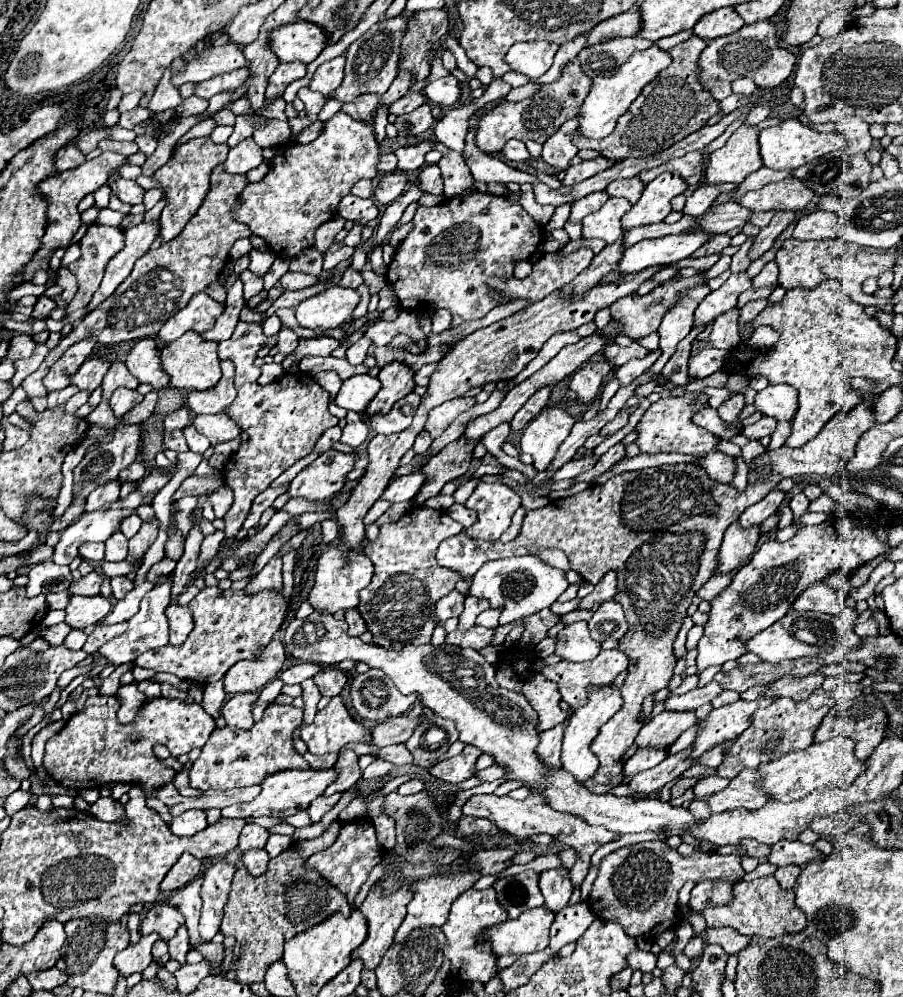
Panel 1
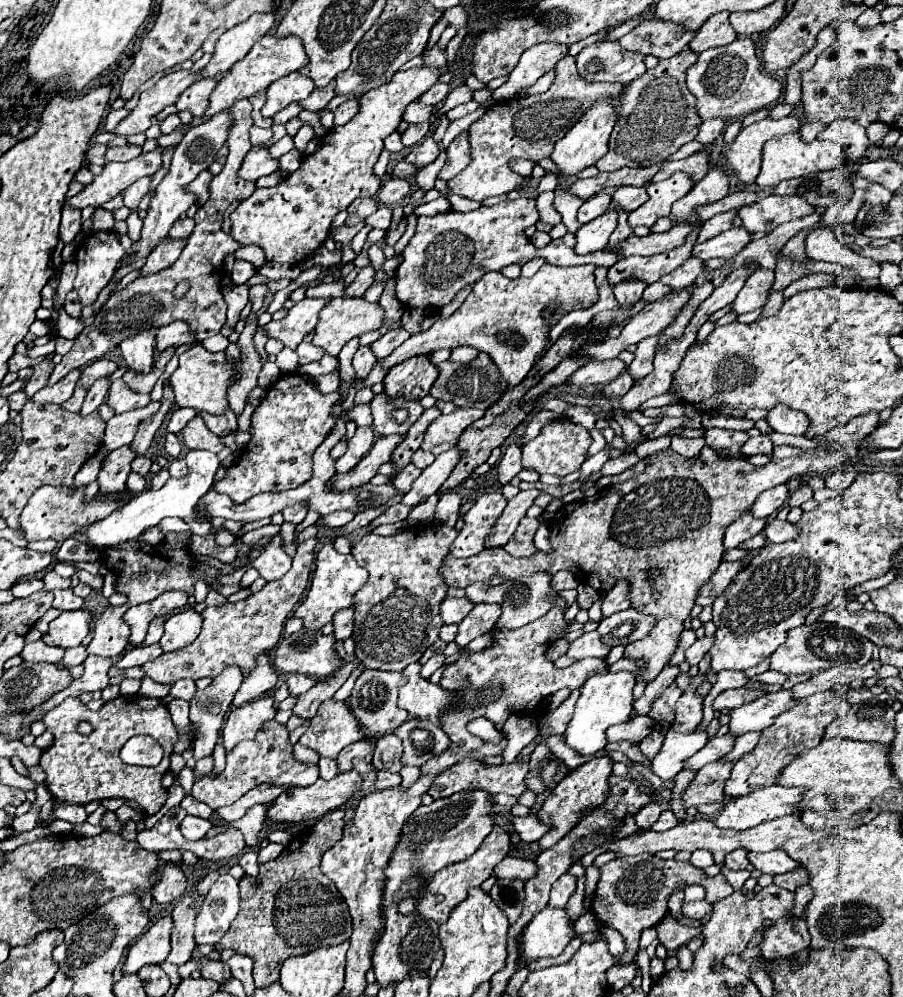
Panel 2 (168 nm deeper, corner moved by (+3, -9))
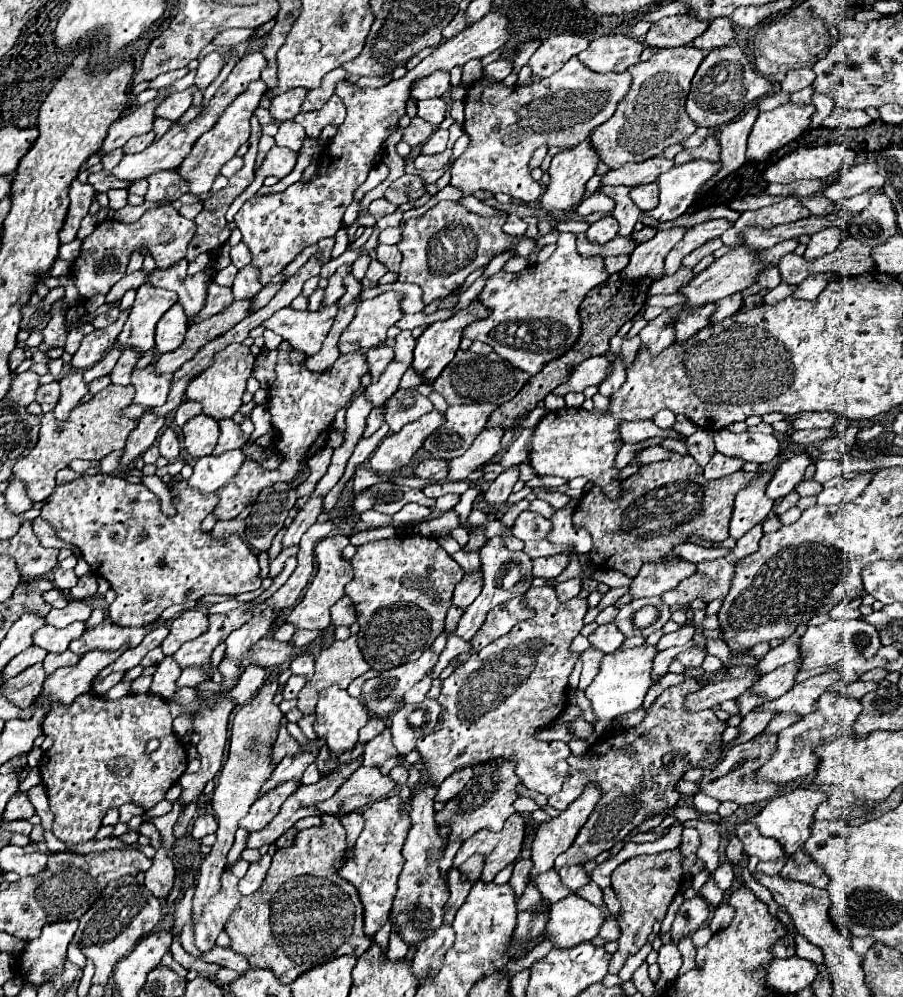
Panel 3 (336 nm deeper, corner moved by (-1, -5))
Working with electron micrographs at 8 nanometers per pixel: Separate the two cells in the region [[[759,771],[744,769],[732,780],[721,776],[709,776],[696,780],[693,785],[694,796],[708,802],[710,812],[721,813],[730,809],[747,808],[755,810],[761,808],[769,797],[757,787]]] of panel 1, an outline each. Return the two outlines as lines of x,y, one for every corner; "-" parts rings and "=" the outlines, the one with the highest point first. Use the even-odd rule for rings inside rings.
754,769
739,772
726,788
705,798
710,806
710,812
721,813
736,808
747,808
751,811
761,808
769,801
769,797
757,787
759,775
759,771
=
718,775
698,779
696,780
695,785
693,785
693,793
698,799
705,799
714,794
714,792
718,792
719,790
726,788
728,783
730,783
730,780
722,778

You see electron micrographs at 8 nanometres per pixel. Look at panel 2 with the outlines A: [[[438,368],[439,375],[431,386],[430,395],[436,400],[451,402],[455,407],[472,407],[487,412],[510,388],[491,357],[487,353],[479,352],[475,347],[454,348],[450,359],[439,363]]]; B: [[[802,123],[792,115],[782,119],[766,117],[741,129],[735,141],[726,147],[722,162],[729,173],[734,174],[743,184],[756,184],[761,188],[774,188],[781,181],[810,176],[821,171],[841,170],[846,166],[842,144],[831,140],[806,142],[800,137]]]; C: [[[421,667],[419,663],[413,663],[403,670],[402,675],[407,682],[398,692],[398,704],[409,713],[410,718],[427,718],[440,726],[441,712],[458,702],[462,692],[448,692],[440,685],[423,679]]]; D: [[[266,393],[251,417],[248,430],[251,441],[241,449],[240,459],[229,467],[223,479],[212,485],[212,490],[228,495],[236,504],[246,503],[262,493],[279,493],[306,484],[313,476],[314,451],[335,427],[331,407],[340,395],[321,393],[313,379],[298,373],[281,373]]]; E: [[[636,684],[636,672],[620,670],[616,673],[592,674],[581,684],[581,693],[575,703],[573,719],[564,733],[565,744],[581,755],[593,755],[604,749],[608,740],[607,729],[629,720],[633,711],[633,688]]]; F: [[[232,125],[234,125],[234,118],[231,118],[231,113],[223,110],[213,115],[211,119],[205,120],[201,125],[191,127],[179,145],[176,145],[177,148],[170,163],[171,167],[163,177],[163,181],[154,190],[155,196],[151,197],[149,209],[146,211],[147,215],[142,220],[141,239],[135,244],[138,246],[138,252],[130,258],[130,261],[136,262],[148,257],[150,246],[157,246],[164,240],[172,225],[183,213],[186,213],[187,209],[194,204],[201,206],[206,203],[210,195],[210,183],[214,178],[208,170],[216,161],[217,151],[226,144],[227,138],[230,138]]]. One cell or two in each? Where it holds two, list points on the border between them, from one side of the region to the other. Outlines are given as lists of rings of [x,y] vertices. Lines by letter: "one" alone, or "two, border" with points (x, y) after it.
A: two, border (479, 354), (470, 361), (463, 363), (449, 359)
B: two, border (799, 134), (787, 133), (777, 135), (763, 146), (761, 164), (755, 179), (756, 181)
C: one
D: one
E: one
F: two, border (207, 170), (203, 170), (188, 186), (188, 189), (195, 196), (196, 203)

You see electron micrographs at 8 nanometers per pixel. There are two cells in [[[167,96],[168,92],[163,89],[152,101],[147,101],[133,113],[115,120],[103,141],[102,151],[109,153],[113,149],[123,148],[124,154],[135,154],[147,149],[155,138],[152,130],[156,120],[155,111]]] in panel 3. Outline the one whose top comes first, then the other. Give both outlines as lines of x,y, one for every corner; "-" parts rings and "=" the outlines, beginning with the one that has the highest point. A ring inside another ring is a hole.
163,89
152,101
147,101
133,113
115,120
103,141
102,151
109,153
113,149
122,148
132,137
149,133
156,120
155,111
167,96
168,92
=
153,130
149,131
147,134
132,137
123,145
124,154
135,154
140,153
144,149
147,149
155,138
155,133

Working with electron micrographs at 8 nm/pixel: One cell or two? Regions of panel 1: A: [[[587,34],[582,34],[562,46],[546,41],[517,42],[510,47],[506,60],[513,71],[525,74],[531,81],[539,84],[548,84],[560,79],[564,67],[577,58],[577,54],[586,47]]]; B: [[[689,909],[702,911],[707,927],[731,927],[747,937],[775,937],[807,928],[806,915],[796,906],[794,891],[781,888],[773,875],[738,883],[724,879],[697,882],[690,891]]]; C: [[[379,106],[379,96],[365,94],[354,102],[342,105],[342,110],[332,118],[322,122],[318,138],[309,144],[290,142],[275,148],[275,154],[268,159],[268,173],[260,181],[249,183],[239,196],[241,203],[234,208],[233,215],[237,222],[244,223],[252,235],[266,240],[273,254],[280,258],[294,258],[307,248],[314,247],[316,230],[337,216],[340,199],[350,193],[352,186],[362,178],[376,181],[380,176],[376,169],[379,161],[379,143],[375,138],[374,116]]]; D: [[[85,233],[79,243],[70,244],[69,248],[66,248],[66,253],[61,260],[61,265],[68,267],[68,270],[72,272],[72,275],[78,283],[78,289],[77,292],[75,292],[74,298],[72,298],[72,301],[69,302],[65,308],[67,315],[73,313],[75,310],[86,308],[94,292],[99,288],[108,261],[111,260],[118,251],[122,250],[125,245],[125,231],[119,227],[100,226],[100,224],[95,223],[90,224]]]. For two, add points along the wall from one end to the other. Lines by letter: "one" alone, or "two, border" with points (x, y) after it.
A: two, border (559, 47), (553, 55), (550, 67), (535, 81)
B: two, border (735, 883), (732, 889), (732, 899), (721, 905), (708, 906), (702, 911)
C: two, border (340, 111), (344, 111), (354, 119), (373, 120)
D: two, border (79, 242), (80, 254), (67, 266)

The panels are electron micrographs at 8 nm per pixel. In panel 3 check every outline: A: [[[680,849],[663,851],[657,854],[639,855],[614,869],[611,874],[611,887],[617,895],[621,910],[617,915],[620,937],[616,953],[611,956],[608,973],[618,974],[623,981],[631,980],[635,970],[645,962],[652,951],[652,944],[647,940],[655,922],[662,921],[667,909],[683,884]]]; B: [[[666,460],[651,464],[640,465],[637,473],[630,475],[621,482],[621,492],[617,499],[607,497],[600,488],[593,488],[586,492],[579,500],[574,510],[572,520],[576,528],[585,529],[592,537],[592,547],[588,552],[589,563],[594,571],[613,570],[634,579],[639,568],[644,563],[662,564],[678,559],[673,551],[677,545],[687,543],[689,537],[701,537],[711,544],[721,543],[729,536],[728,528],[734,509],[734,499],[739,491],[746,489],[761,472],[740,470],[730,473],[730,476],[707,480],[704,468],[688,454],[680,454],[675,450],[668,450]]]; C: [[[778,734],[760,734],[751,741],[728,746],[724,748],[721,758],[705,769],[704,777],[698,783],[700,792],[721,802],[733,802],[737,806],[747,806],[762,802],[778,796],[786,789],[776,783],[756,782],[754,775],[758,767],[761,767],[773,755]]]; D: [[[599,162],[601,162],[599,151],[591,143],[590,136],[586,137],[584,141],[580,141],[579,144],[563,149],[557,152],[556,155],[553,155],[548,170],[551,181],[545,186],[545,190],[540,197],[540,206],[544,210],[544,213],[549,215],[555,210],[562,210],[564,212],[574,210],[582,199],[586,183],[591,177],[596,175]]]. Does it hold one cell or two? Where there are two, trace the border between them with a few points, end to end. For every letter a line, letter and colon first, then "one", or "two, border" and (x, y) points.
A: two, border (647, 941), (622, 965), (618, 973)
B: one
C: one
D: one

